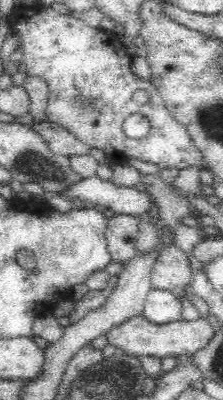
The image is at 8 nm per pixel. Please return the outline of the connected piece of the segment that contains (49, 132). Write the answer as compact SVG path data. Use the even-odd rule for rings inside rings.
M32 121L29 127L34 129L46 144L49 144L50 150L56 154L64 156L84 155L89 152L90 146L80 142L69 130L66 130L59 124L50 122Z

